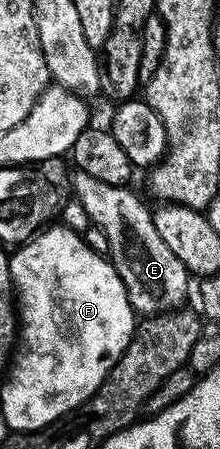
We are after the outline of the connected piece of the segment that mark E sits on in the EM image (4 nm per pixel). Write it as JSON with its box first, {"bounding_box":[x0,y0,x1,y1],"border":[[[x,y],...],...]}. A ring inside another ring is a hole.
{"bounding_box":[72,172,192,316],"border":[[[81,172],[72,178],[72,194],[90,217],[91,223],[108,236],[108,255],[110,263],[116,268],[124,288],[128,292],[128,300],[135,315],[157,316],[169,314],[181,307],[186,298],[186,289],[192,281],[184,264],[169,251],[164,240],[156,230],[153,213],[132,192],[129,185],[113,186],[103,184]]]}

